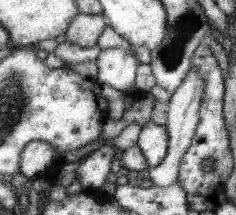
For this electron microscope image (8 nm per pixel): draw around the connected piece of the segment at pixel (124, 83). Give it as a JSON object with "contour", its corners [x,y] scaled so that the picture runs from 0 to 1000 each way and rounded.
{"contour":[[[483,223],[483,233],[441,233],[424,251],[415,298],[415,391],[449,391],[483,419],[508,419],[517,437],[551,428],[576,391],[576,335],[593,288],[568,260],[568,233],[525,233],[525,223]]]}

